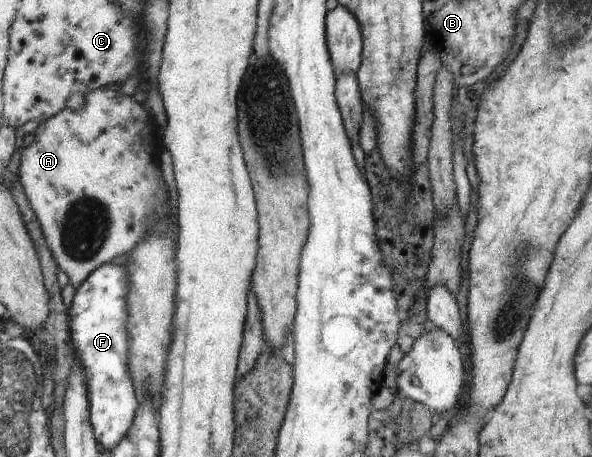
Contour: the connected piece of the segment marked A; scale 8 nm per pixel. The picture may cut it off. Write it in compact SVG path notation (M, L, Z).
M97 89L85 98L84 108L76 112L63 108L39 124L32 144L20 151L21 162L16 170L50 252L75 289L96 268L130 253L149 231L153 218L163 215L163 206L168 201L165 198L168 190L158 166L162 135L142 104L120 90Z

